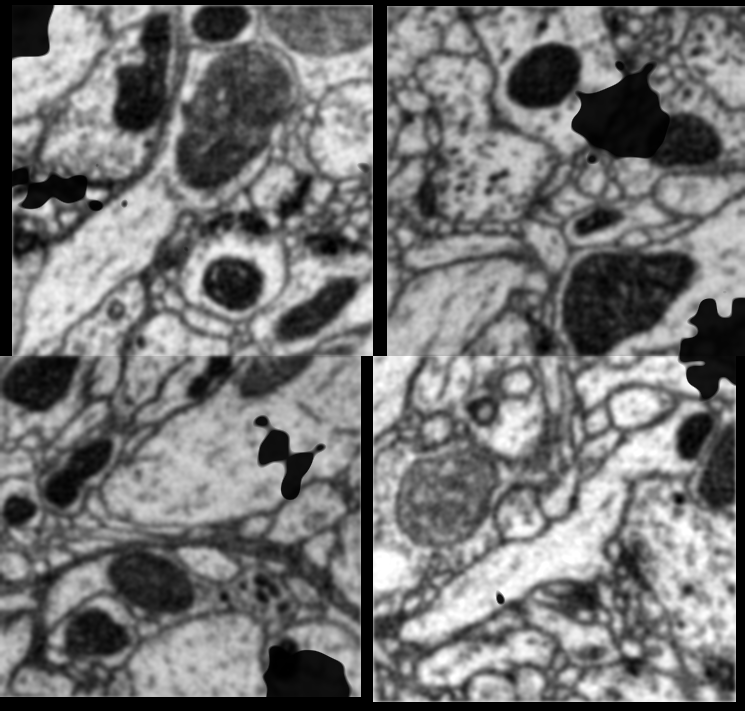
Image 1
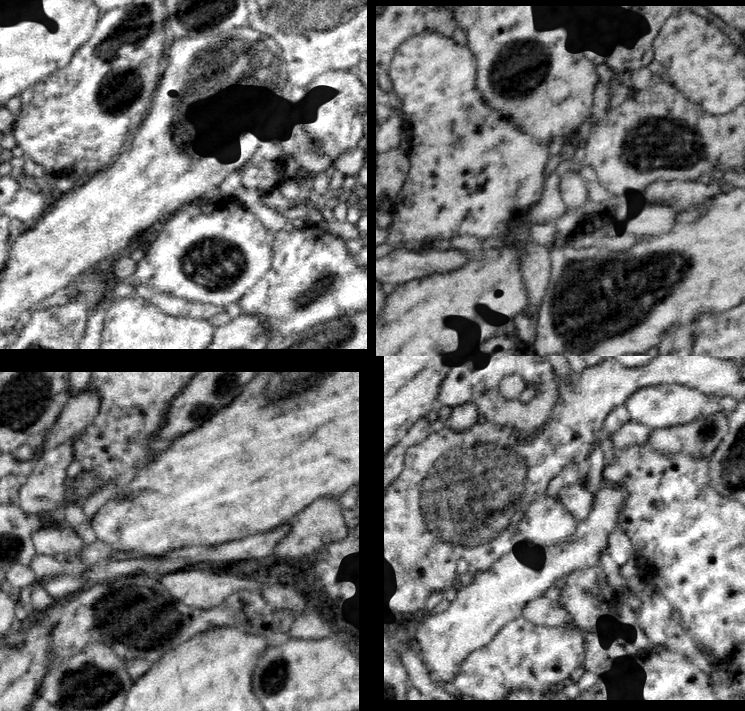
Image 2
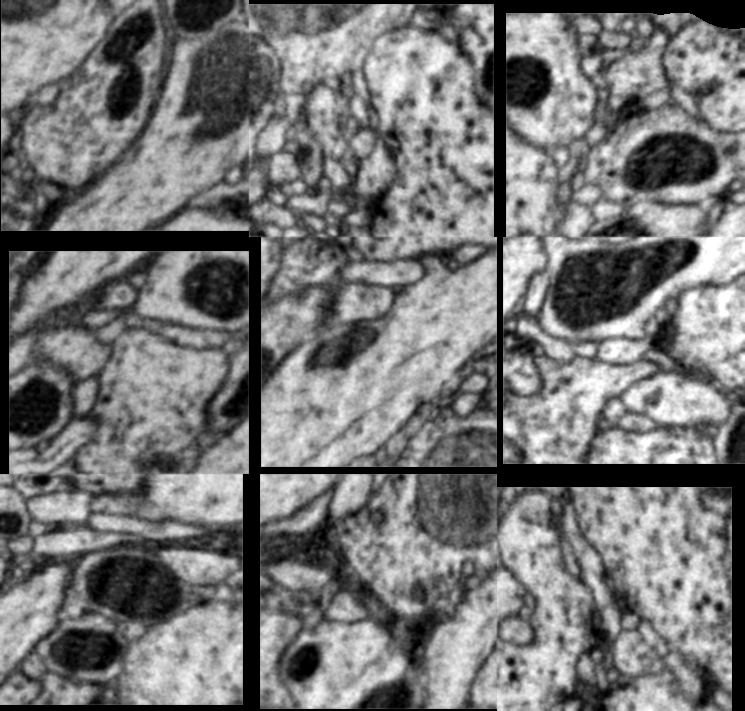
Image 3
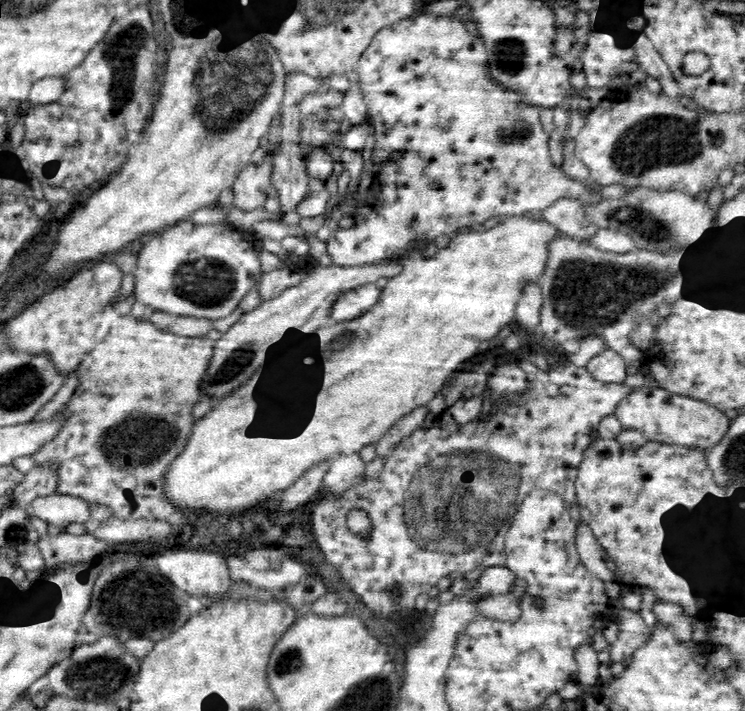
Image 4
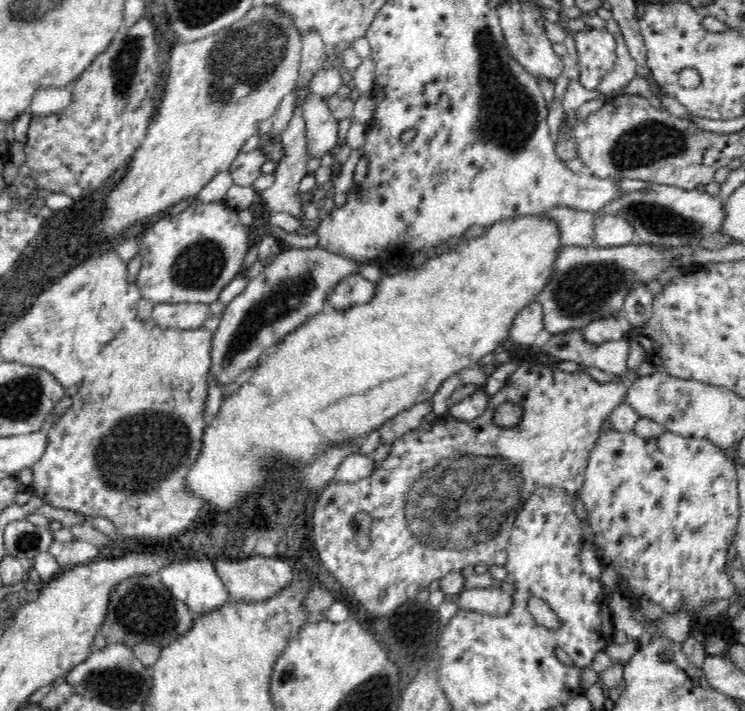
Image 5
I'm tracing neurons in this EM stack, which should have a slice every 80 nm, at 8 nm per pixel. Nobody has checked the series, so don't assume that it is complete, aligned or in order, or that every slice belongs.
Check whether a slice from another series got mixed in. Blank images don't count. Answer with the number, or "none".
none

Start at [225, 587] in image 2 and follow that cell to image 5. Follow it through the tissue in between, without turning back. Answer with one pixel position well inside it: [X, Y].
[199, 586]

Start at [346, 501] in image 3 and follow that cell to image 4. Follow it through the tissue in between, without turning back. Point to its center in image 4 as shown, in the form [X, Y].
[346, 469]

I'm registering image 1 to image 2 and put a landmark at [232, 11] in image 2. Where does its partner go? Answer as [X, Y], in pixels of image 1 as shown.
[243, 21]

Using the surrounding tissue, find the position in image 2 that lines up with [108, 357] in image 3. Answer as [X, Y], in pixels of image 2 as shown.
[98, 328]

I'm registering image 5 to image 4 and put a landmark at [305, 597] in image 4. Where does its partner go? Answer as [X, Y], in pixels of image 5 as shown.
[306, 608]

